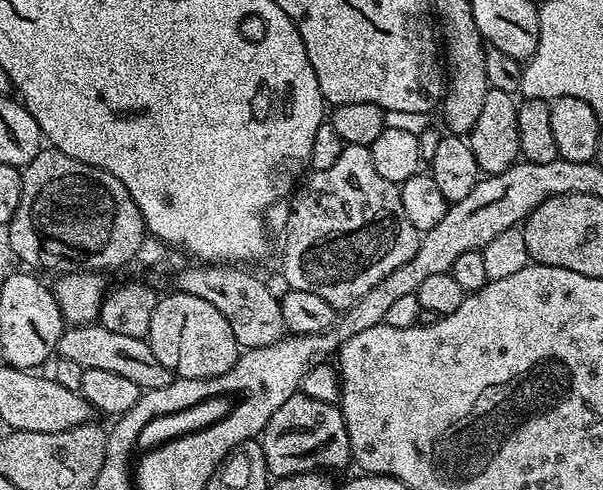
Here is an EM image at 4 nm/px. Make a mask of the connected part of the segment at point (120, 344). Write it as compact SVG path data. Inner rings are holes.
M99 324L70 325L62 330L55 354L57 358L66 358L74 364L79 364L84 370L100 368L107 372L115 372L118 376L132 380L143 392L163 388L175 377L171 371L163 368L163 364L159 364L159 360L155 360L155 352L151 352L145 338L122 336L121 333L111 332L111 328L103 328Z

